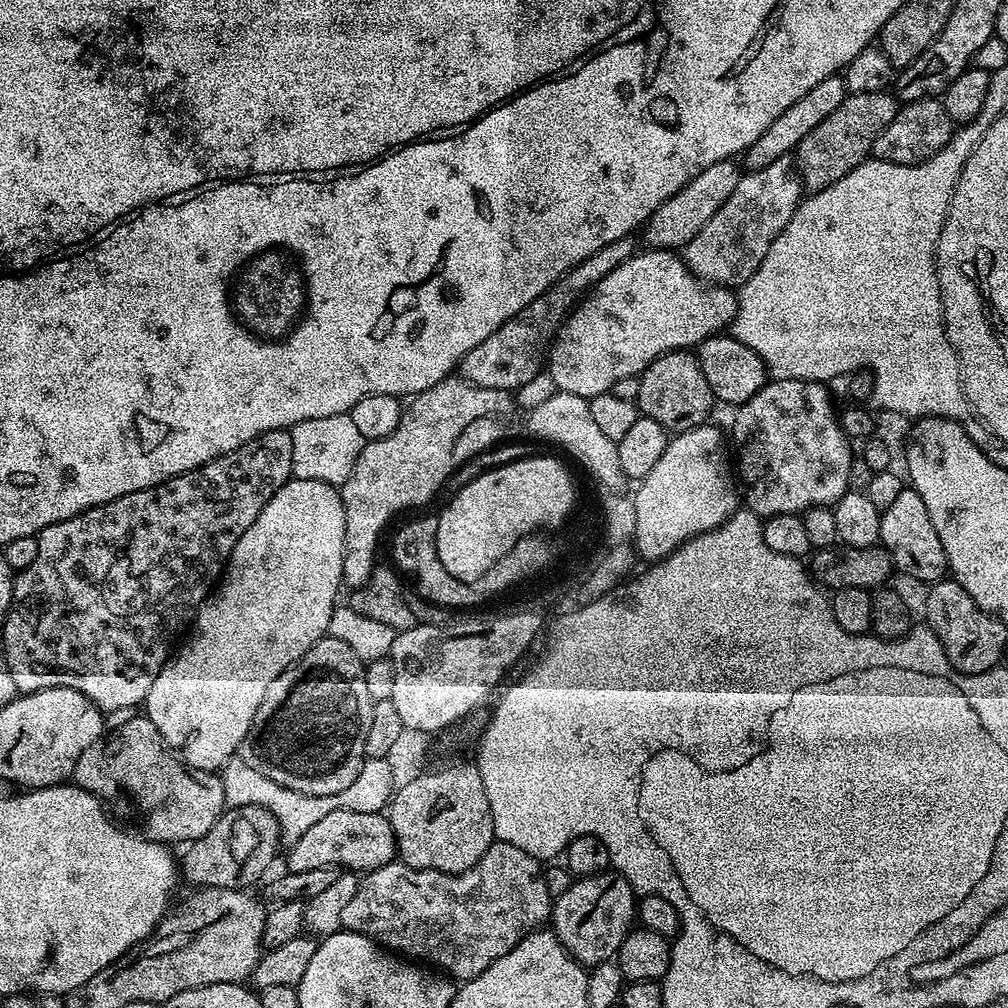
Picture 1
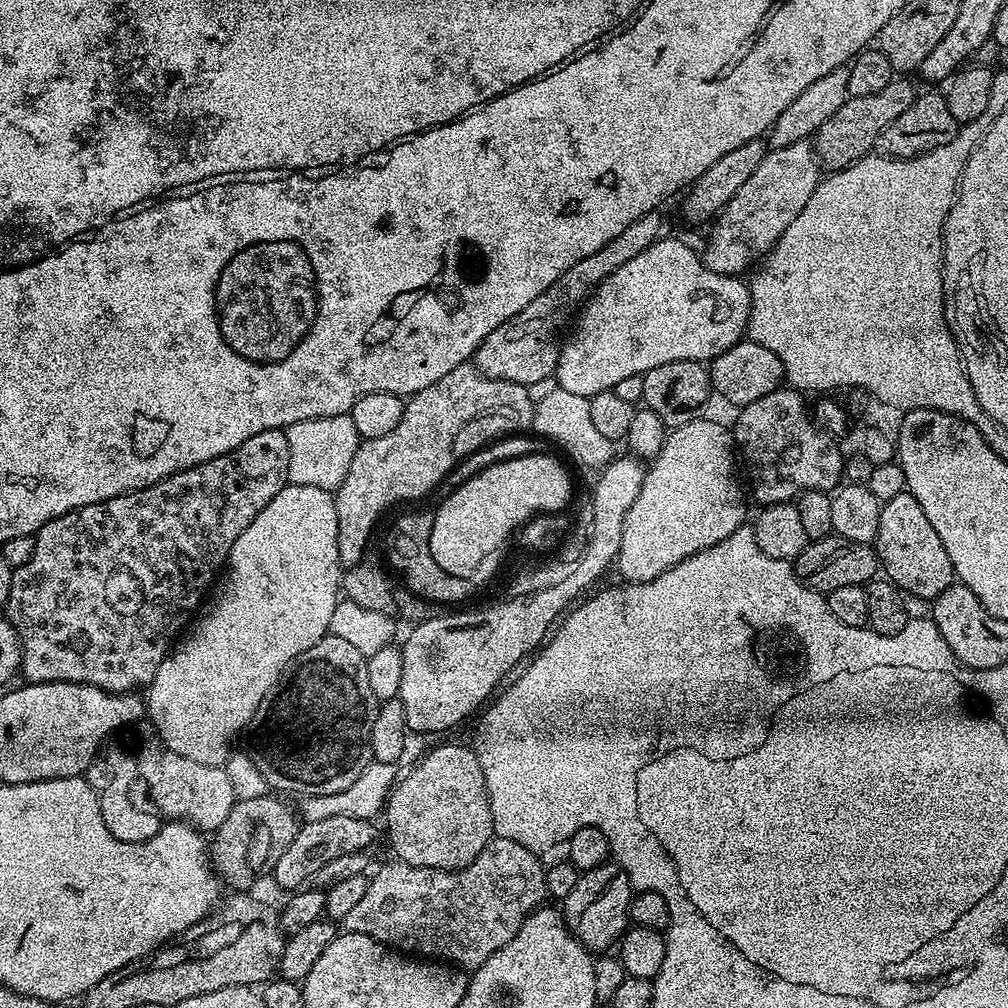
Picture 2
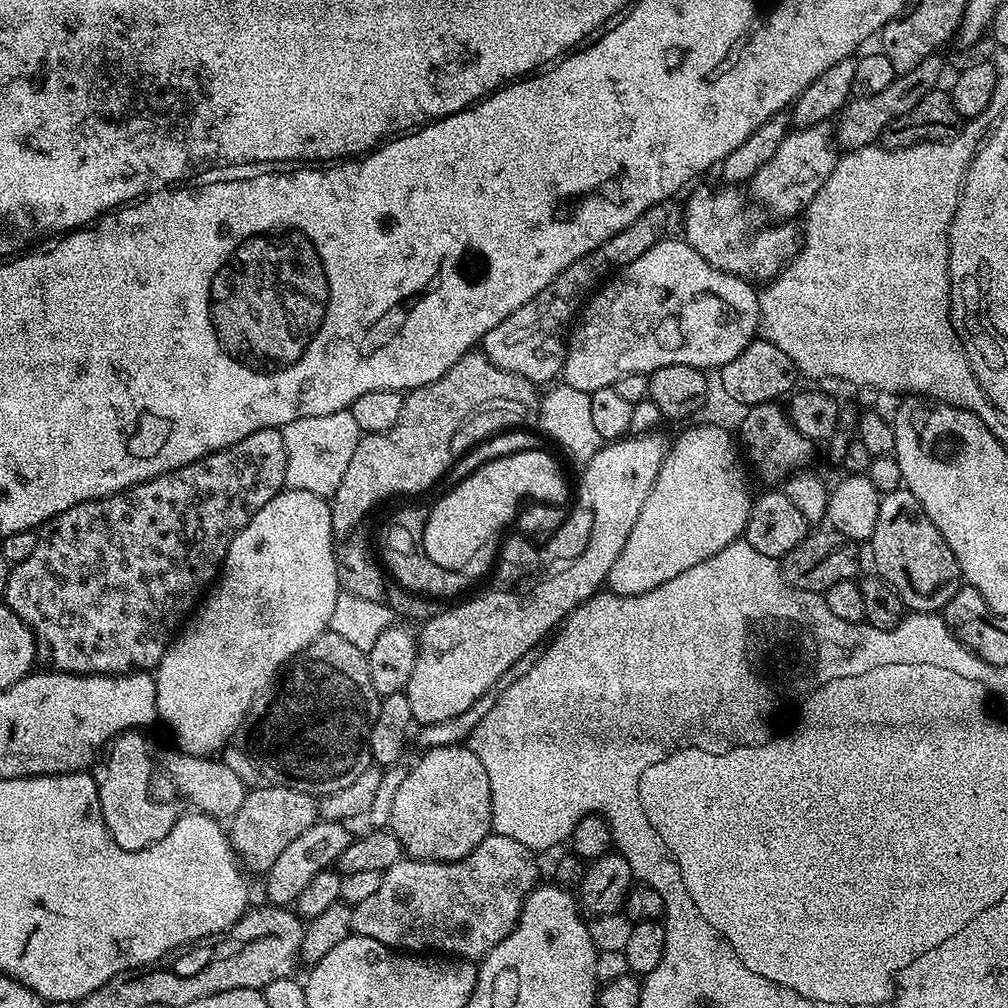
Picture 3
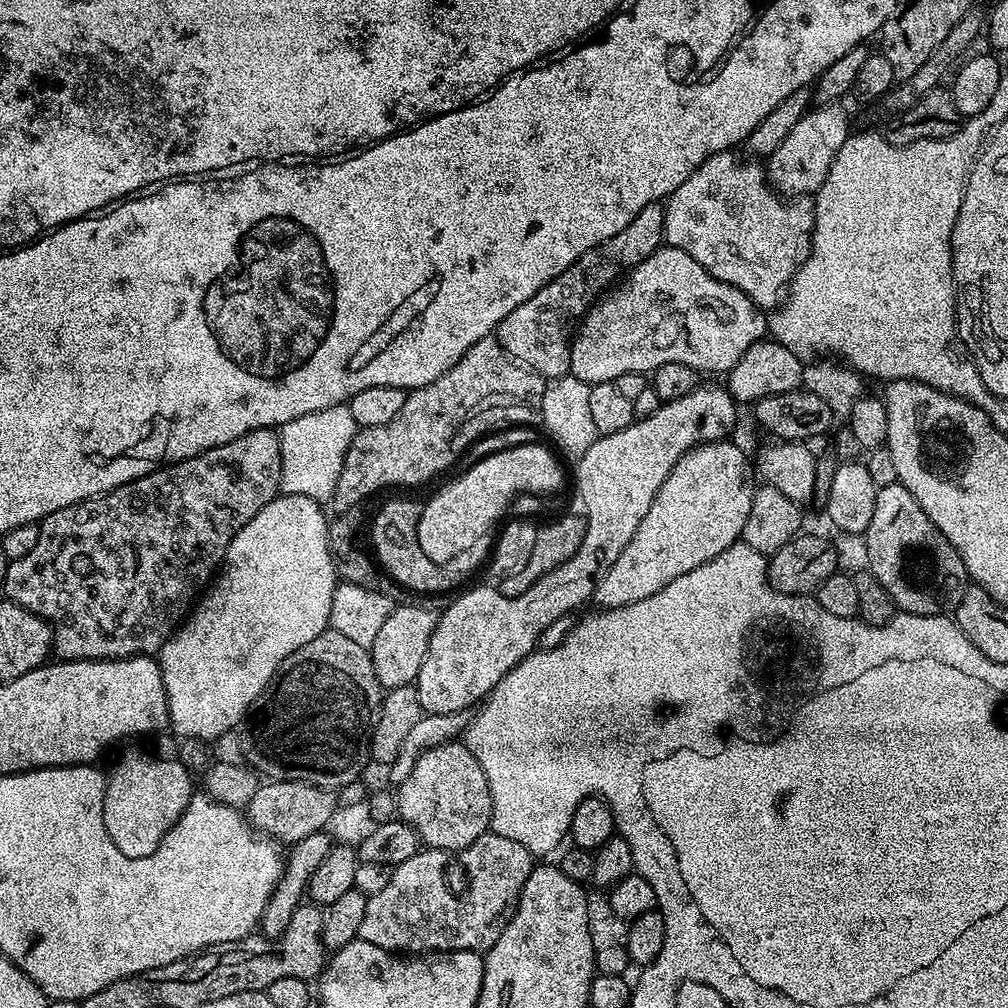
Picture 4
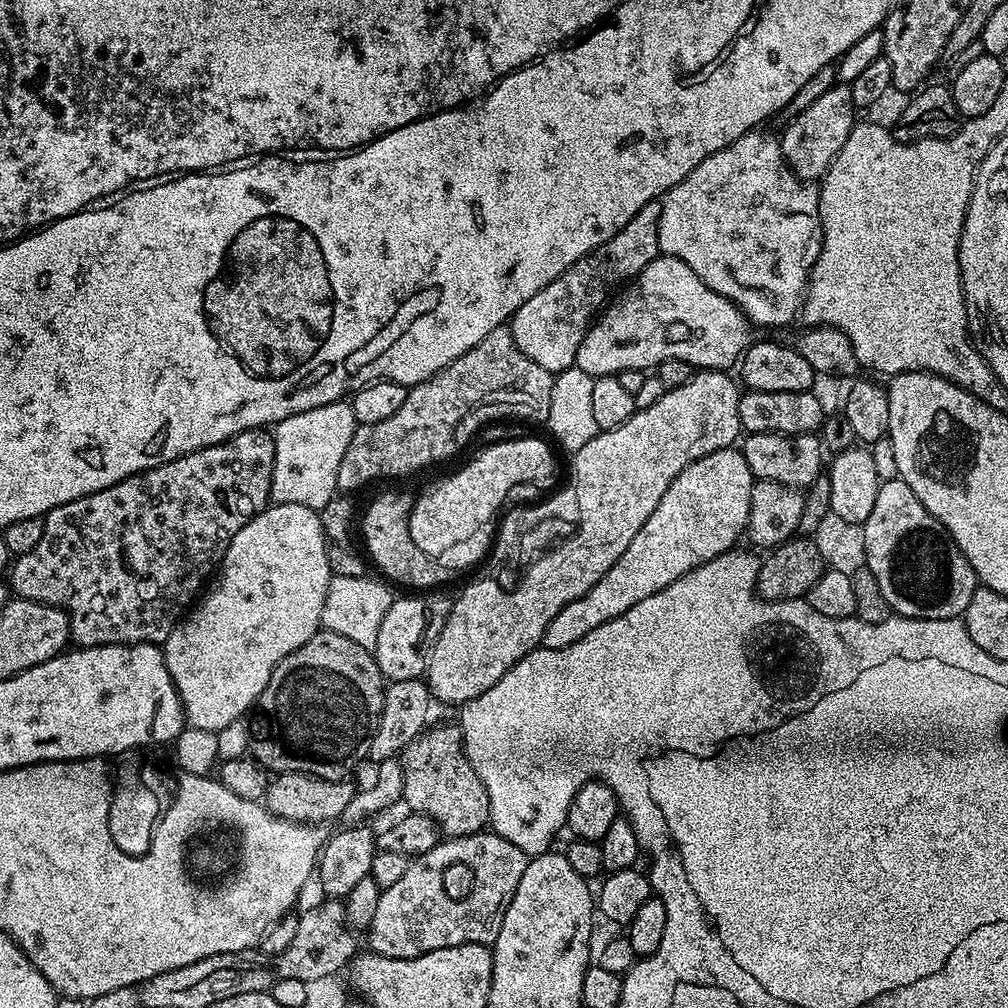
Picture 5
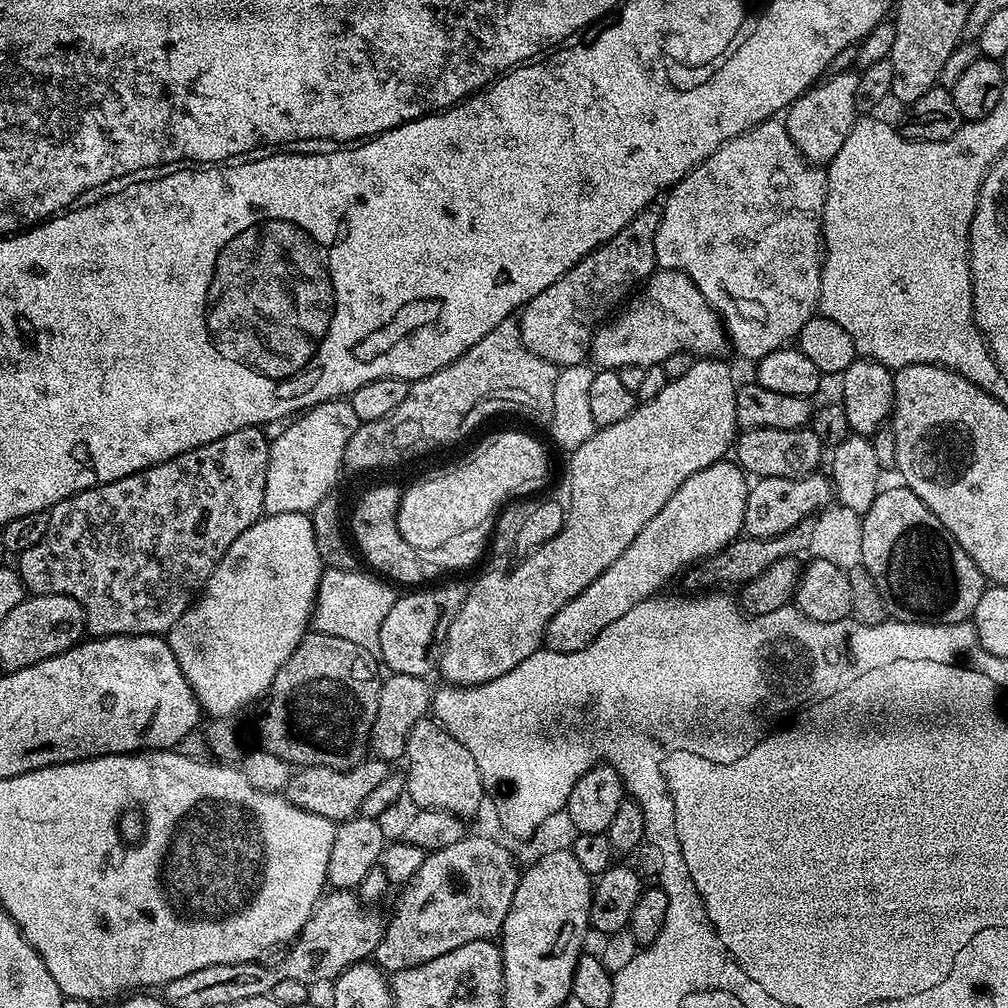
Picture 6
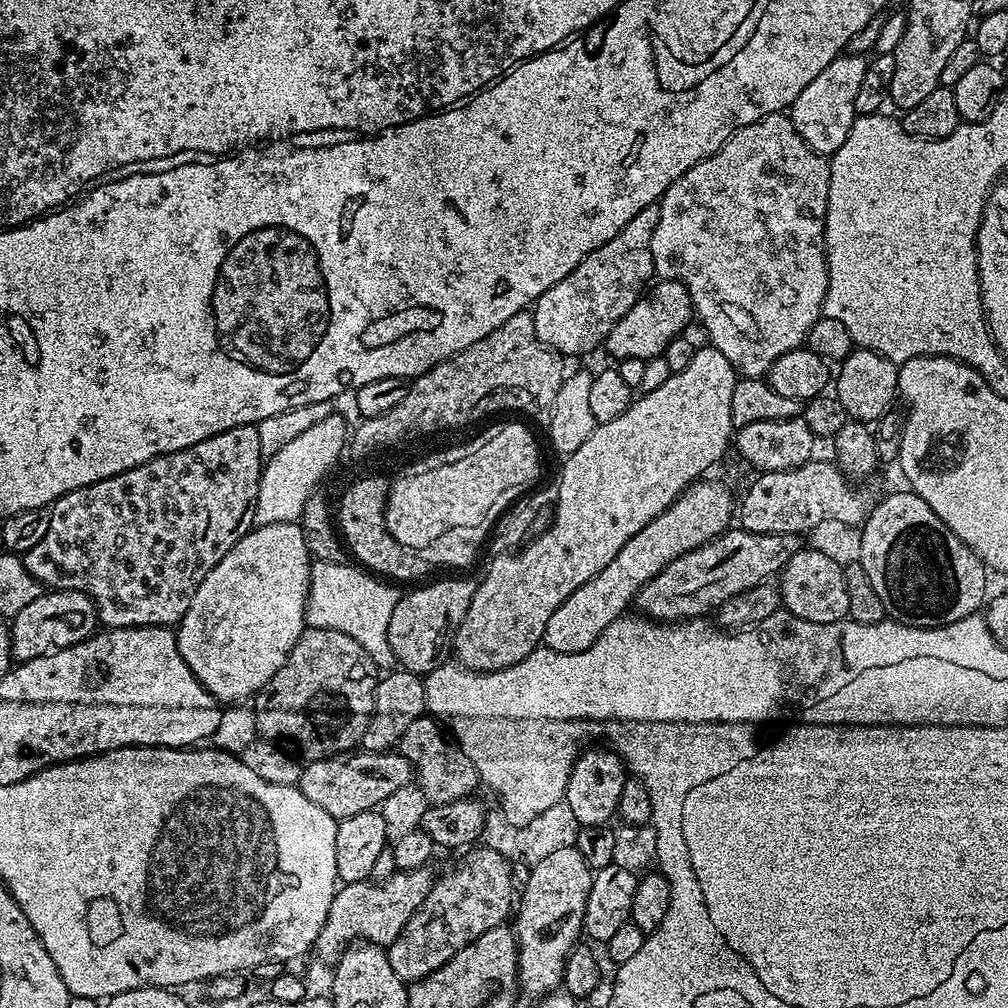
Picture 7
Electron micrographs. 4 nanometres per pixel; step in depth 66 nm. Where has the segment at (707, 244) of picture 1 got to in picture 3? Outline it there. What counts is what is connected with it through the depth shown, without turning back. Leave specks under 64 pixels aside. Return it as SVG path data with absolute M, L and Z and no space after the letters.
M831 123L805 128L793 127L785 136L782 146L778 146L776 153L770 157L770 162L766 162L766 166L762 166L762 170L758 170L758 174L754 174L754 178L748 181L747 191L757 205L760 203L762 207L769 208L776 218L799 217L807 209L814 194L822 190L826 178L830 178L837 159L838 152L834 147L834 128Z

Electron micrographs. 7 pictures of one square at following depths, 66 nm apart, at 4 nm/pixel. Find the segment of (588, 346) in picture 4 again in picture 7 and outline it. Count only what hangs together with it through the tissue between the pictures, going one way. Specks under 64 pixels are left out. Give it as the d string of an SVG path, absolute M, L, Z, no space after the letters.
M660 280L636 301L636 304L611 328L604 348L616 359L642 358L663 355L665 348L678 335L681 335L689 322L693 321L692 300L689 292L676 280Z

